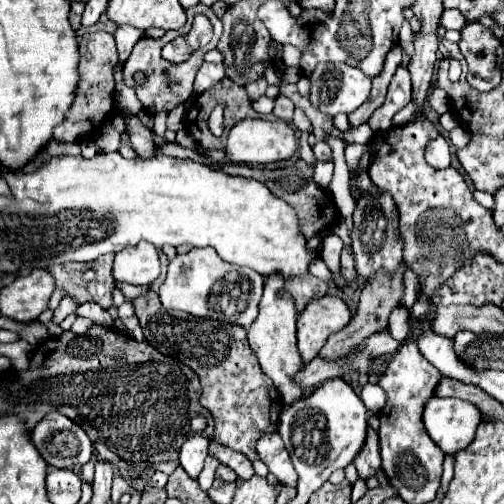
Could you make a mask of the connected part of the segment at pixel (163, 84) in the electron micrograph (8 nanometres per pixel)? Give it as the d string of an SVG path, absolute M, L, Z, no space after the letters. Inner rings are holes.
M199 3L199 5L191 7L191 9L187 9L187 23L185 23L179 31L167 31L161 39L143 37L143 39L139 39L139 41L135 43L131 57L129 57L129 61L127 61L125 67L123 67L123 81L125 81L127 87L133 87L133 89L135 89L135 93L137 93L139 101L143 103L143 107L147 107L147 109L151 109L151 111L157 111L157 113L159 113L159 111L171 111L171 109L175 109L177 105L185 103L185 101L191 97L191 93L193 93L193 81L195 81L195 73L199 71L199 67L201 67L201 63L203 63L203 55L205 55L207 51L211 51L211 49L217 47L219 37L221 37L221 21L215 17L215 13L211 11L211 7L205 7L205 5ZM197 13L203 13L203 15L213 23L215 33L213 33L211 43L205 45L205 47L201 47L199 51L195 51L195 53L191 55L191 59L185 61L185 63L173 65L173 63L169 63L169 61L165 61L165 59L161 57L161 49L163 49L163 45L167 43L167 39L171 41L171 39L175 39L177 35L185 35L185 33L189 33L189 29L191 29L191 25L193 25L193 17L195 17ZM135 71L143 71L143 73L149 77L145 85L135 87L135 81L133 81L133 73L135 73Z

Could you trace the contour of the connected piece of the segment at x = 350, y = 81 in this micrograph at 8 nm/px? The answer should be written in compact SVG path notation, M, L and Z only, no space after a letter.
M319 63L309 75L309 81L311 105L331 117L353 113L365 103L371 91L371 79L345 63Z

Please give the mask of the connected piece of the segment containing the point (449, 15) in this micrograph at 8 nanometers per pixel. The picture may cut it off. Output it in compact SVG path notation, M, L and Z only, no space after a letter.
M445 9L441 15L441 25L445 25L445 29L463 29L465 17L457 9Z

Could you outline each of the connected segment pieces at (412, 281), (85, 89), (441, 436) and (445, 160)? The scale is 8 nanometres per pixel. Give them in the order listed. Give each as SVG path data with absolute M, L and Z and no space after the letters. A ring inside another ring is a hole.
M405 271L405 295L401 301L407 307L411 307L417 301L417 275L413 275L413 271Z
M85 33L79 39L79 71L81 71L81 83L77 85L77 99L73 99L73 107L69 115L63 119L57 129L53 129L53 137L57 141L73 141L79 143L85 137L91 137L95 133L97 123L93 119L105 119L109 117L113 109L113 91L115 91L115 81L113 81L113 71L117 65L117 47L115 39L111 33ZM85 53L91 53L91 59L85 57Z
M433 397L425 405L425 429L445 455L455 455L469 447L481 423L481 411L461 399Z
M439 135L437 139L433 139L427 149L425 149L425 159L431 167L435 169L445 169L451 163L451 153L449 153L449 143Z

